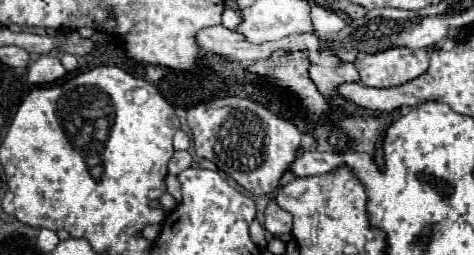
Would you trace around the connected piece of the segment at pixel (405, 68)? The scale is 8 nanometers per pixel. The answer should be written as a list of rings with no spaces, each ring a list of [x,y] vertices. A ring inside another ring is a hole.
[[[399,48],[399,50],[385,50],[383,54],[359,54],[359,58],[355,60],[355,68],[359,70],[361,82],[365,86],[389,88],[389,86],[399,86],[399,84],[405,84],[405,82],[421,76],[429,68],[427,58],[429,58],[427,50]]]

